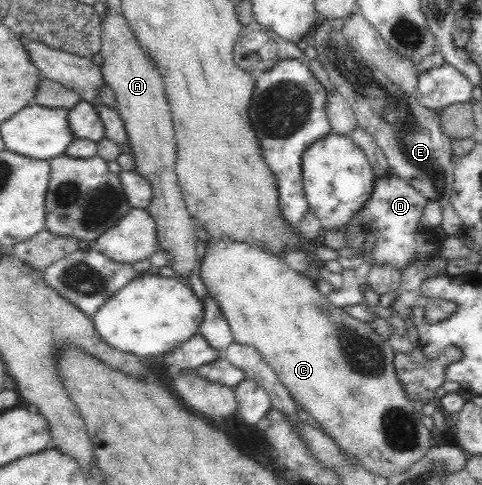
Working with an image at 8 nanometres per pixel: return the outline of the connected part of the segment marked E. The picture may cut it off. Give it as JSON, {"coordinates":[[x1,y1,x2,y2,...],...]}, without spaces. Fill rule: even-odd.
{"coordinates":[[320,17,311,28,309,36,314,39,313,47,317,53,315,60,320,62,336,91,348,100,357,125,363,127,382,148,391,171,408,181,412,188,416,188,429,200,435,199,440,203,444,218,440,226,446,235,462,235,463,224,450,202,455,179,453,163,450,161,453,139,444,135,441,116,420,105,414,94,402,91,382,71,372,68,348,45,342,30,332,27,331,20]]}

